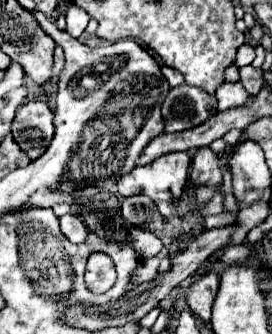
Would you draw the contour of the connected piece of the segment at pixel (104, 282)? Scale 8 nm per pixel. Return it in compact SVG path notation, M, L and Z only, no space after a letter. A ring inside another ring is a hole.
M95 254L89 258L89 272L85 274L87 288L95 294L107 292L115 284L115 266L107 254Z

